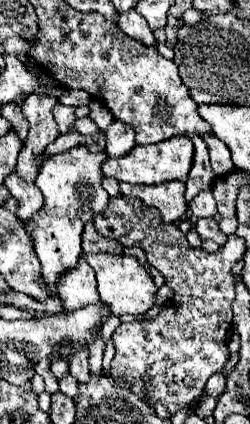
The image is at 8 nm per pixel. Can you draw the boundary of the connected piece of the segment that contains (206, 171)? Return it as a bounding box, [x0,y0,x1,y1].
[185,136,215,202]

